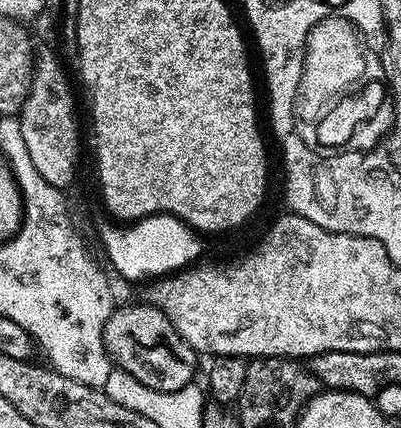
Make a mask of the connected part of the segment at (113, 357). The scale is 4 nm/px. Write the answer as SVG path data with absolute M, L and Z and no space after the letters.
M114 306L97 331L97 344L112 371L121 372L145 390L171 390L190 375L189 349L175 338L167 318L154 308Z

